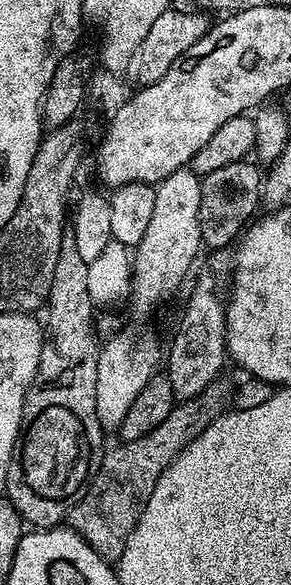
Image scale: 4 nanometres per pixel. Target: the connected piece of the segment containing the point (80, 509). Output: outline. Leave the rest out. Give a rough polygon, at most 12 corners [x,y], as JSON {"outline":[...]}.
{"outline":[[218,377],[147,437],[106,450],[68,526],[120,559],[155,485],[218,422]]}

